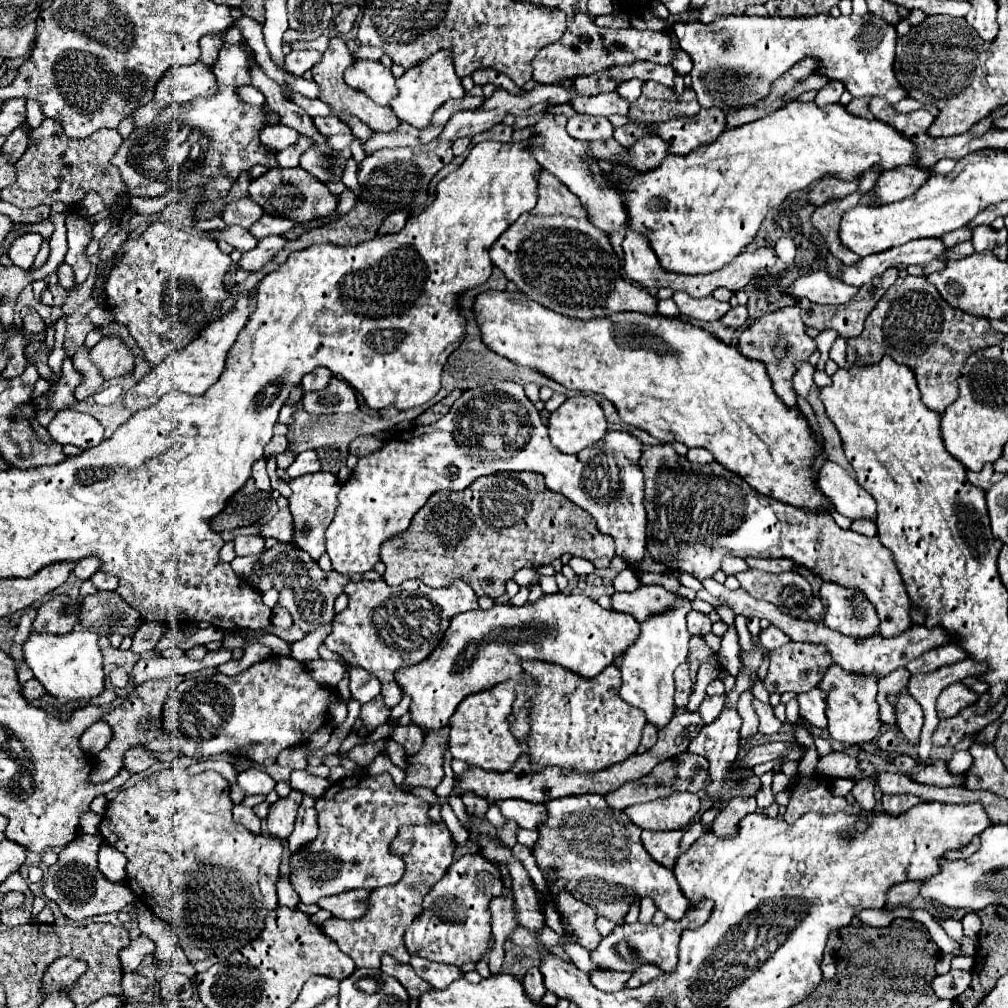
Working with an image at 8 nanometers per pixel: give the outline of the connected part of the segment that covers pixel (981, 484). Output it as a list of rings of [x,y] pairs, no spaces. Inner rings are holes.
[[[989,464],[987,468],[983,468],[983,472],[969,472],[969,474],[967,474],[967,478],[969,478],[969,482],[971,482],[971,484],[975,484],[977,488],[981,488],[981,490],[989,490],[993,472],[995,472],[995,470],[993,470],[993,466]]]

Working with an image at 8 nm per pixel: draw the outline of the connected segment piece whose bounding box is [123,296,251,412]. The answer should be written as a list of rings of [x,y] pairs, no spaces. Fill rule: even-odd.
[[[247,296],[247,300],[239,300],[239,304],[235,304],[235,312],[231,312],[231,316],[223,316],[223,320],[215,320],[215,324],[209,324],[207,330],[203,330],[199,334],[199,338],[193,340],[187,348],[169,354],[159,366],[155,366],[147,376],[143,376],[143,380],[139,380],[125,394],[123,406],[137,412],[143,406],[153,406],[161,396],[165,396],[171,390],[183,390],[185,394],[191,394],[191,396],[203,394],[211,384],[215,384],[219,380],[219,376],[225,368],[227,352],[229,352],[233,340],[239,336],[243,324],[247,322],[249,312],[251,312],[251,296]]]

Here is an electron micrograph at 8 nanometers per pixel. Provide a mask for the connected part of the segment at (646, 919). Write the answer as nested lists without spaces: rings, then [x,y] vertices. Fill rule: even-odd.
[[[643,898],[643,900],[641,900],[641,914],[639,914],[639,922],[649,924],[649,922],[651,922],[651,918],[653,918],[653,914],[655,914],[655,910],[657,910],[655,902],[653,902],[651,898]]]

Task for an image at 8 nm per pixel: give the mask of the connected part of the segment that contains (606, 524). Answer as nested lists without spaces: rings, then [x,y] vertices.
[[[495,382],[485,384],[461,394],[461,398],[451,406],[451,410],[429,426],[415,426],[409,432],[399,434],[389,440],[379,452],[361,456],[351,478],[341,486],[339,508],[333,522],[327,528],[327,554],[333,568],[339,574],[363,574],[373,570],[379,562],[381,544],[399,538],[407,528],[411,518],[425,506],[431,494],[439,490],[465,490],[479,476],[487,476],[503,470],[535,470],[545,476],[545,486],[569,498],[573,504],[589,512],[601,534],[609,534],[615,540],[615,554],[627,562],[631,570],[641,570],[641,562],[647,552],[645,538],[645,506],[643,506],[643,472],[639,468],[641,442],[627,432],[607,432],[597,444],[581,450],[579,454],[559,452],[547,434],[547,426],[539,420],[539,412],[533,402],[525,396],[523,386],[515,382]]]

